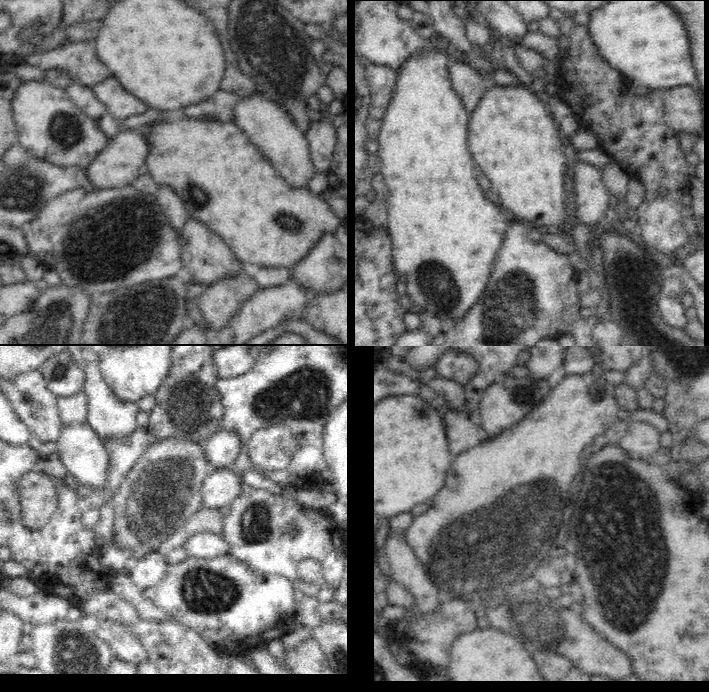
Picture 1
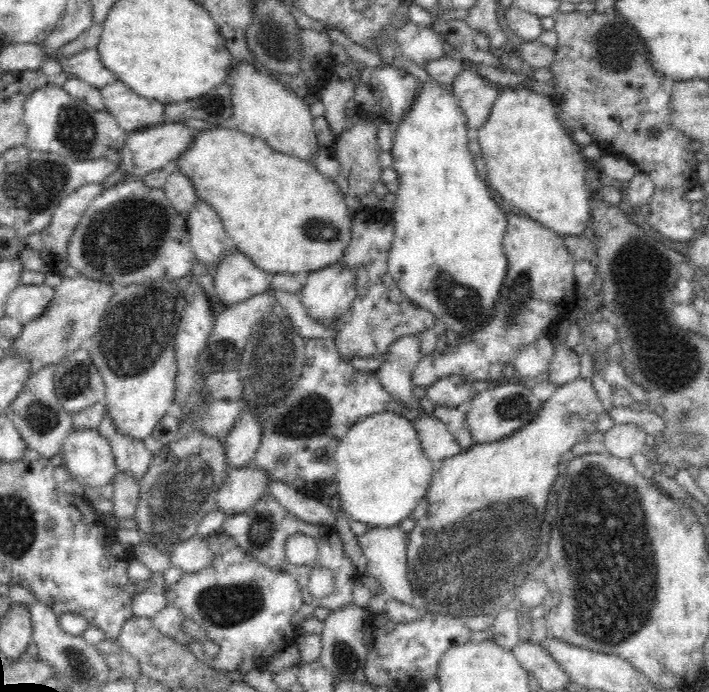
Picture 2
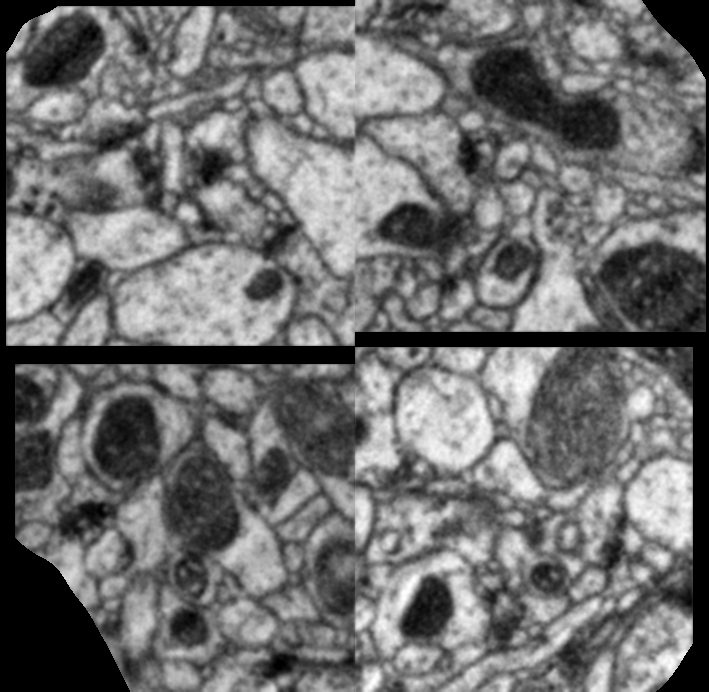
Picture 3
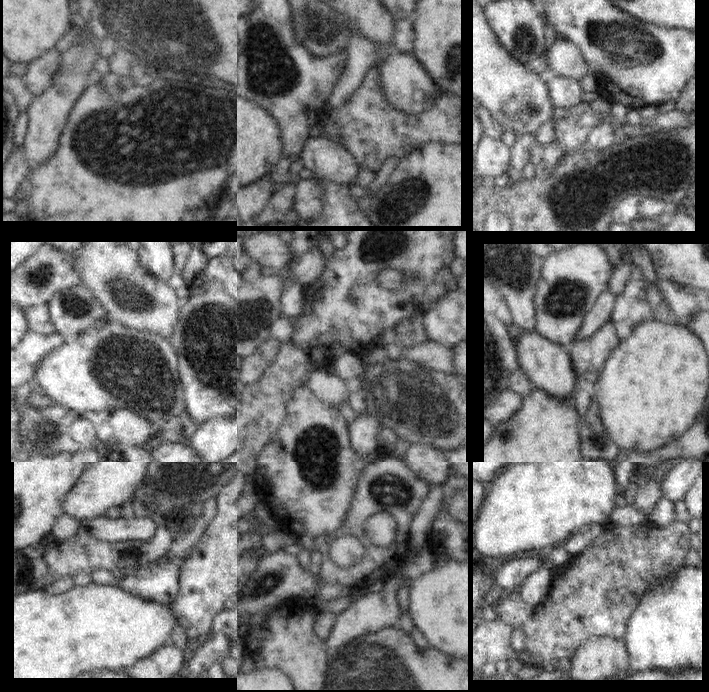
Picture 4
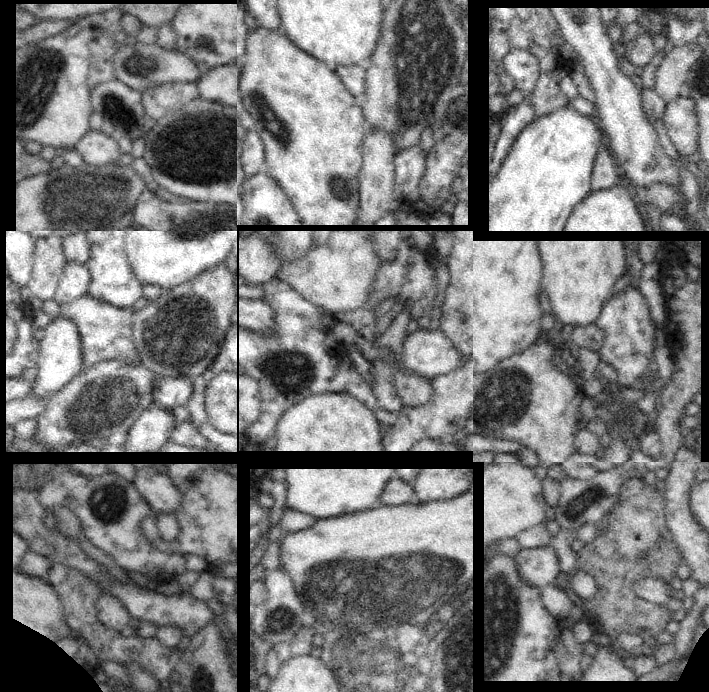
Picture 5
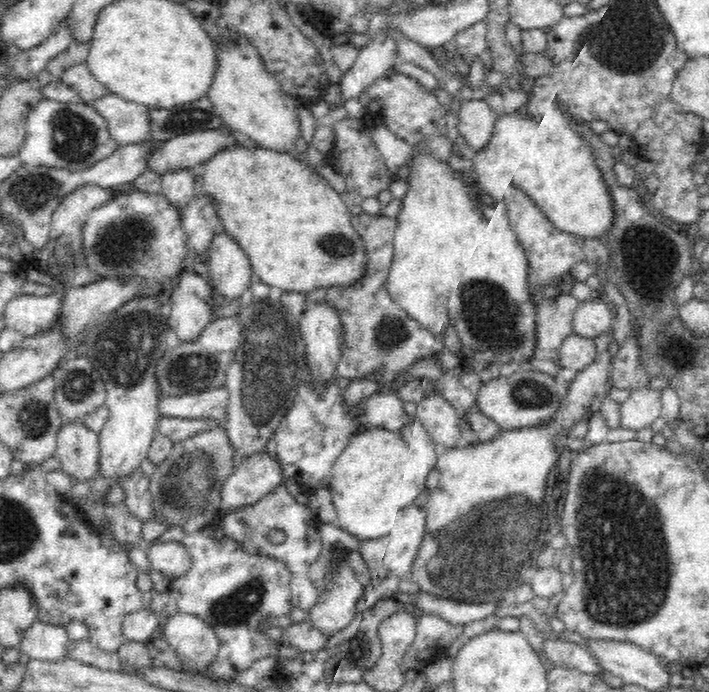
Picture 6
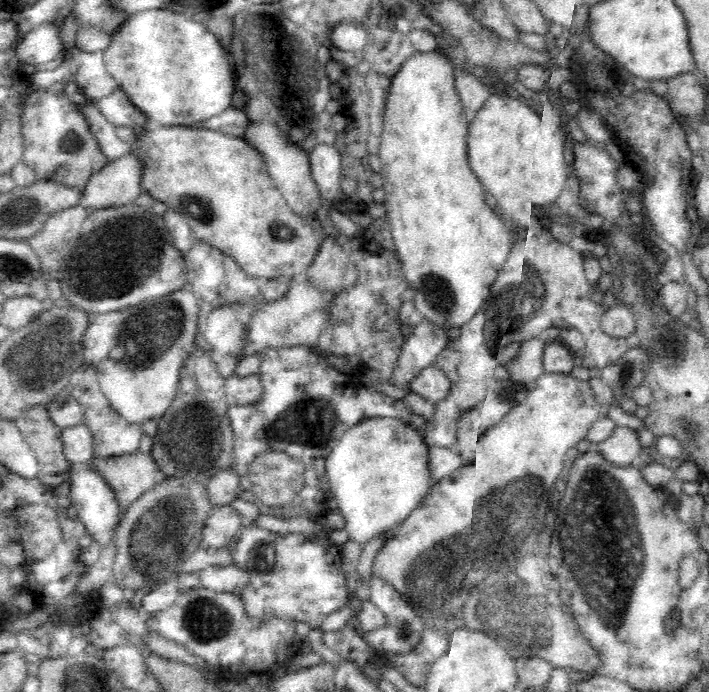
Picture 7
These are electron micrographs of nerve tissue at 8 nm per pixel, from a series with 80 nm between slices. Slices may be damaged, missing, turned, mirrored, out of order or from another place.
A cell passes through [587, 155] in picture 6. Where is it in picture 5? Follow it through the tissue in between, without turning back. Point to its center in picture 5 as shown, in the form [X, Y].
[584, 256]

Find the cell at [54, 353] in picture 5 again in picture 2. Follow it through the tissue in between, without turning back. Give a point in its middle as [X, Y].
[86, 453]

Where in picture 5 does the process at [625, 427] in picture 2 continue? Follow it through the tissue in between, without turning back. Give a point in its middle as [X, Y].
[540, 567]

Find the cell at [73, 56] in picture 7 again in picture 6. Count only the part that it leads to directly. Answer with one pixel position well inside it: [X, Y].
[78, 78]

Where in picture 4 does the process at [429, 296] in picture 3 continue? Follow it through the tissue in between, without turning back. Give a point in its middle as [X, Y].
[637, 64]

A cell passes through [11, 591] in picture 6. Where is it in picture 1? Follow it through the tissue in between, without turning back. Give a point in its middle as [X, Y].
[1, 640]

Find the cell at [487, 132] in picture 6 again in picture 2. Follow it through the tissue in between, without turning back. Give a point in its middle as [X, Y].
[476, 98]

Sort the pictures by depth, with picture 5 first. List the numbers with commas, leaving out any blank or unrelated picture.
5, 7, 1, 4, 2, 3, 6

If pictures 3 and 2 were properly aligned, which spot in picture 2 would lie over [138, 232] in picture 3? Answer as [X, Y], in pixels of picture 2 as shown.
[278, 106]

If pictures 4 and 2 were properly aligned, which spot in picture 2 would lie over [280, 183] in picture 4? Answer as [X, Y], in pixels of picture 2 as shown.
[424, 412]

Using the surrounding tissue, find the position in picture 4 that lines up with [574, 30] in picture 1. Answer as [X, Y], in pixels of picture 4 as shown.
[674, 542]

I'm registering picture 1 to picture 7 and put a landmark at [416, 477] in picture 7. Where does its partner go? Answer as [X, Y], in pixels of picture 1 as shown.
[437, 453]

